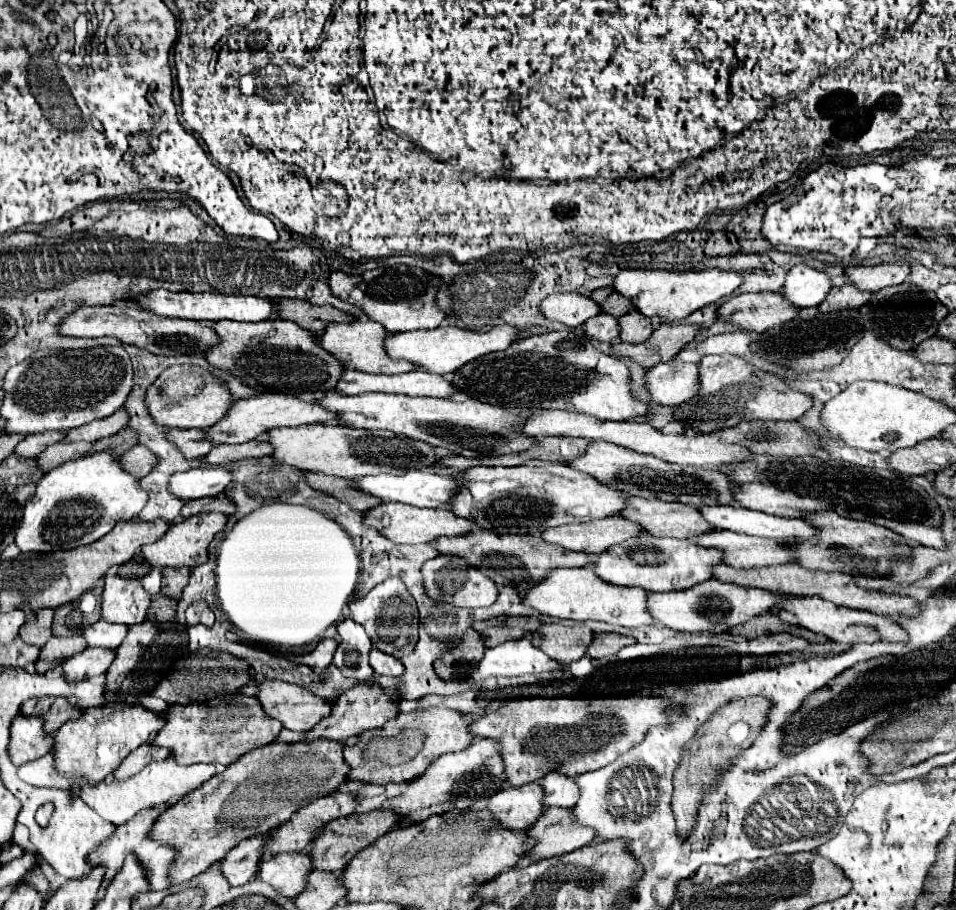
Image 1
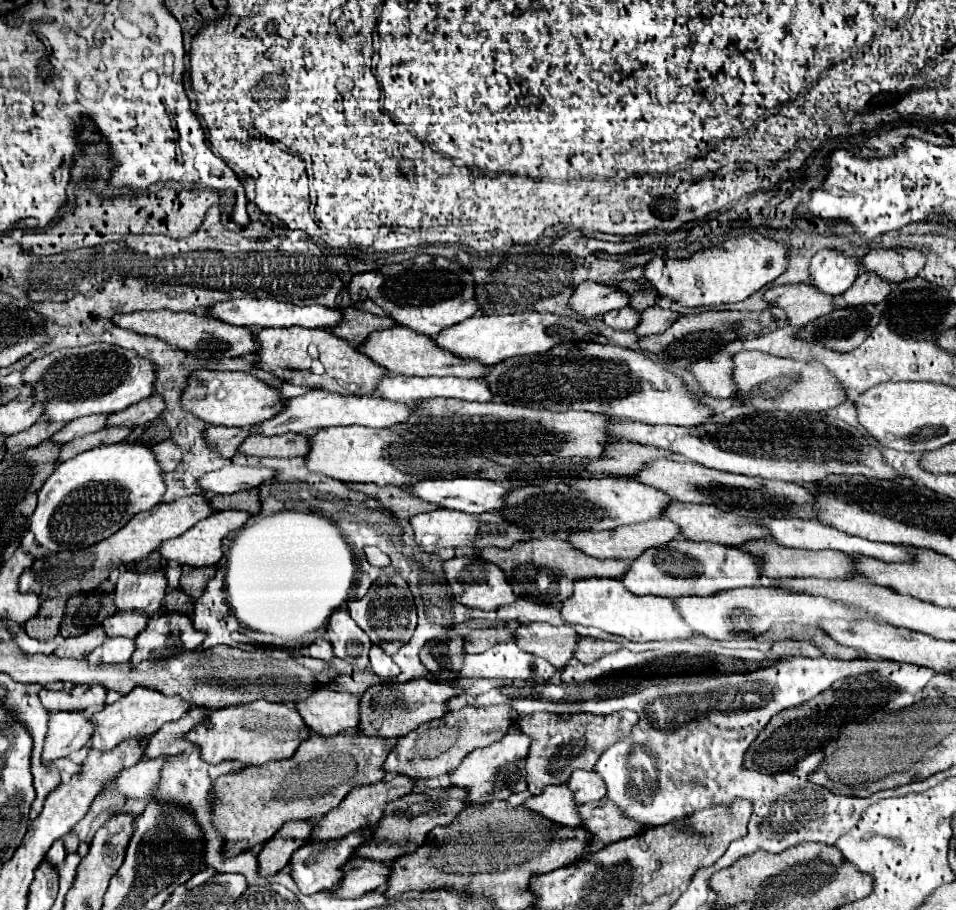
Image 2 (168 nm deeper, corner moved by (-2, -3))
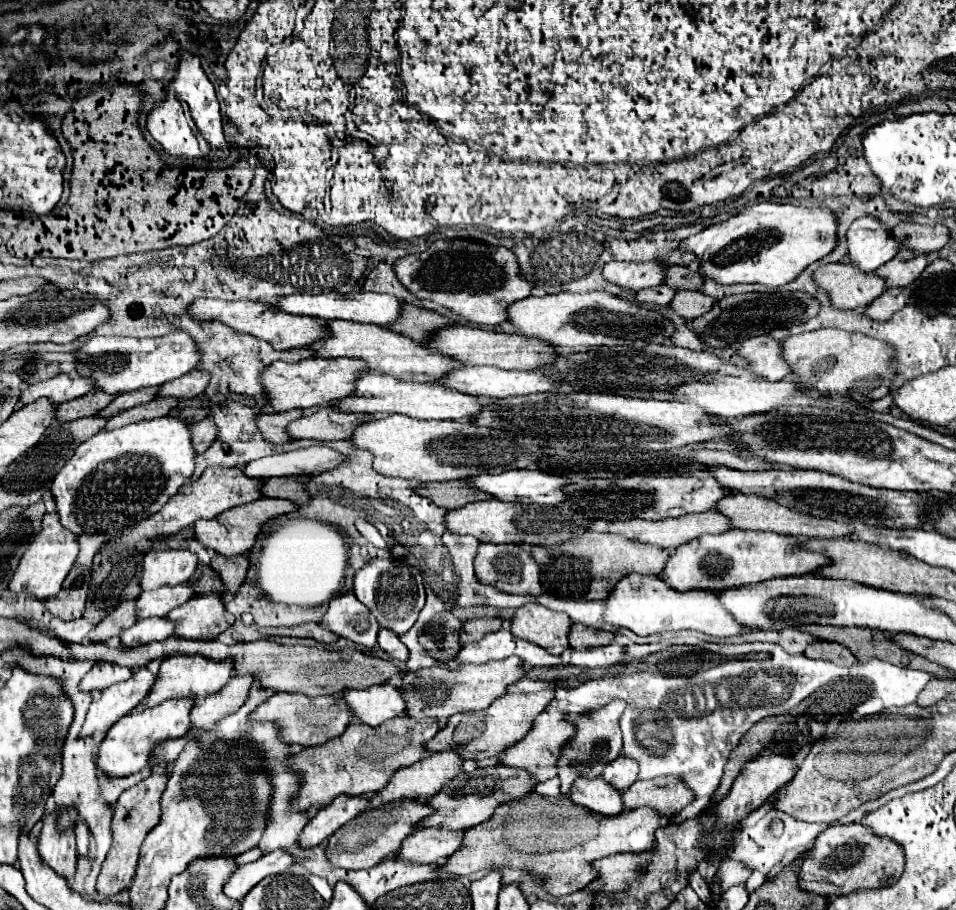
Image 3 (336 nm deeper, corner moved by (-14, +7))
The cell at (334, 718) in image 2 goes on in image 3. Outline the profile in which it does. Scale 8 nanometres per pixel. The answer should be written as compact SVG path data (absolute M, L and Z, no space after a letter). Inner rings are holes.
M390 684L364 690L344 690L344 698L354 710L356 720L368 726L380 726L390 718L406 714L406 702L400 690Z

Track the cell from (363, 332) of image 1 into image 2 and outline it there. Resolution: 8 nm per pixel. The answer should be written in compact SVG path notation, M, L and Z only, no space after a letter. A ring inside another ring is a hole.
M404 326L372 332L364 344L356 346L358 352L364 352L364 356L372 358L376 364L384 366L390 374L402 374L402 376L458 376L458 378L482 378L488 374L488 366L482 366L478 362L462 360L452 356L446 350L440 350L430 336L424 336L420 332L414 332Z

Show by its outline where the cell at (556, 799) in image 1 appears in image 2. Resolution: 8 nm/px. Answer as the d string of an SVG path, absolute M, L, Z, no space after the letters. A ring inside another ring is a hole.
M576 770L576 772L572 772L572 776L570 776L570 780L568 780L566 786L574 792L576 804L600 800L600 798L604 798L604 794L606 794L604 782L602 782L602 778L600 778L596 772Z

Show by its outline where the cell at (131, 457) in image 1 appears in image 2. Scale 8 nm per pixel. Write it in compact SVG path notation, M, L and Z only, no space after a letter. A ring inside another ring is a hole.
M162 440L154 444L152 450L156 452L156 460L160 460L162 472L172 472L182 458L182 450L172 440Z

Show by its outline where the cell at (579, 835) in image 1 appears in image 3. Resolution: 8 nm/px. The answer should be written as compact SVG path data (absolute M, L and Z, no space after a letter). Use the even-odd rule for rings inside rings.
M676 776L652 778L646 782L638 780L628 790L624 790L622 796L626 808L630 810L640 806L652 806L664 816L678 814L684 806L688 806L694 800L694 794Z

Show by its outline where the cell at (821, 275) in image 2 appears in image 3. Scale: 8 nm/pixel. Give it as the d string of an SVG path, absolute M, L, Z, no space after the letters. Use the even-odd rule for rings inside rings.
M874 216L858 218L848 230L848 258L864 272L878 270L898 250L900 244L892 238L890 228Z

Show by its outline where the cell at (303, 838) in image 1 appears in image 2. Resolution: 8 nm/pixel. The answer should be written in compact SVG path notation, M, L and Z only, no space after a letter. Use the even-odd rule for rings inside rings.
M396 776L394 782L378 782L378 784L370 784L370 786L352 788L352 792L332 812L328 812L328 816L322 816L322 820L314 824L312 836L306 842L308 844L318 844L320 840L338 840L338 838L344 838L346 834L356 832L364 826L376 826L380 816L382 816L384 804L390 802L390 800L402 798L410 792L412 792L412 780L406 778L406 776Z

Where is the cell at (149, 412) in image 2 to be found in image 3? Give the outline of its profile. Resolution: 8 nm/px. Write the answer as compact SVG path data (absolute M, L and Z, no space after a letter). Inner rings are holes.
M192 370L168 384L160 386L160 396L176 396L180 400L196 398L196 396L204 394L208 382L210 382L210 374L206 374L204 370Z

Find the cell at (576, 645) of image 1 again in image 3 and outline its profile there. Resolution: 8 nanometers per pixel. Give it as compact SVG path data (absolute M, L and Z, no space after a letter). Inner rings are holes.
M524 604L512 618L510 632L516 638L534 642L558 656L570 648L570 618L564 612L552 612L540 604Z

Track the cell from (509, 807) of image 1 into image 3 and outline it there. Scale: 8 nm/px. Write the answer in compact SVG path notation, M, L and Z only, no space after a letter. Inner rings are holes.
M578 778L570 790L570 798L576 804L582 804L604 816L616 816L624 812L622 792L612 788L612 784L604 782L604 778Z

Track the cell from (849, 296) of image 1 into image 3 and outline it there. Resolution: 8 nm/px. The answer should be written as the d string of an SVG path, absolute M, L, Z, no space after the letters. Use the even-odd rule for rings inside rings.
M902 248L896 258L886 262L876 270L878 276L882 276L888 284L888 288L894 286L908 286L912 284L928 266L928 254L916 254L914 250Z

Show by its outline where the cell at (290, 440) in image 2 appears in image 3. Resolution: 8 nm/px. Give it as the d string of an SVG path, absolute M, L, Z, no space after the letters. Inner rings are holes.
M318 408L312 416L298 418L288 426L292 438L314 438L314 440L348 440L356 426L370 422L374 414L342 412L340 408Z

